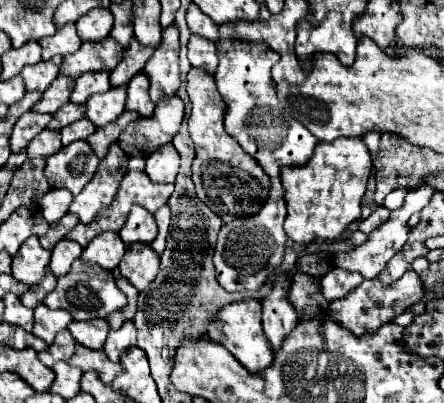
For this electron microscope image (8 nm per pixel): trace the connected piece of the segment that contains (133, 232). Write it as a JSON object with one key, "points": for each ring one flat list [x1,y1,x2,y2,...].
{"points":[[133,205,131,207,131,213,119,233,119,237,123,239,125,245,131,245,131,243,147,243,147,241,153,241,157,235,157,223,155,223,155,217,139,207,139,205]]}

